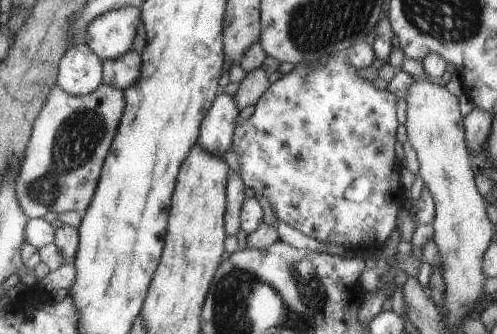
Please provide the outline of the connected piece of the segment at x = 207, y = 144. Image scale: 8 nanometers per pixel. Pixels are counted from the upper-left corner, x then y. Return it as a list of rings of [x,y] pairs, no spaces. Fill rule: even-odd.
[[[219,93],[198,130],[198,145],[209,154],[223,156],[230,147],[239,110],[233,95]]]

